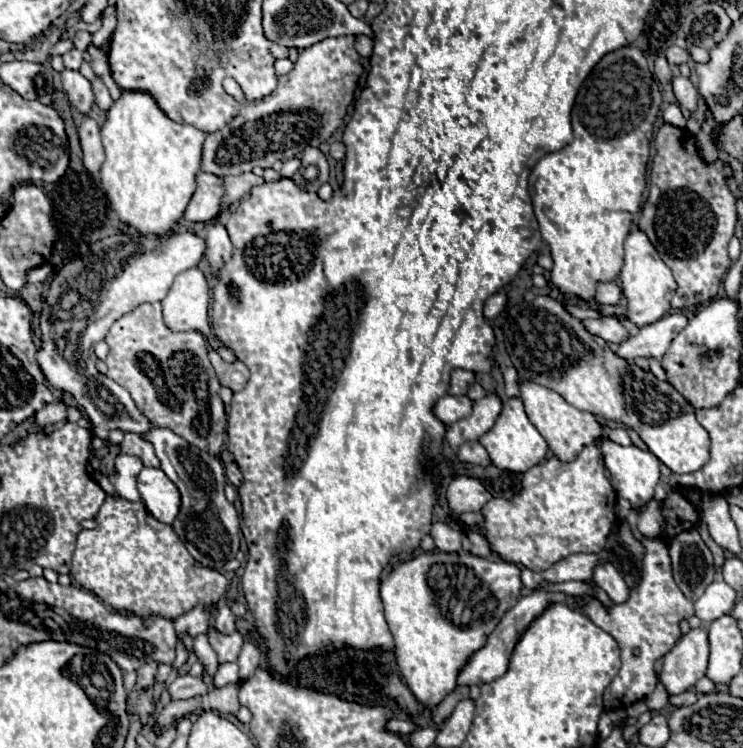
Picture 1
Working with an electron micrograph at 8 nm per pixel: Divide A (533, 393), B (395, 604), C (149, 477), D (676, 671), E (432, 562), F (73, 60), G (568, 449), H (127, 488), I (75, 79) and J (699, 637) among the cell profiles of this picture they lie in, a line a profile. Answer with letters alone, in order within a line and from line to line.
A G
B E
C
D J
F
H
I

